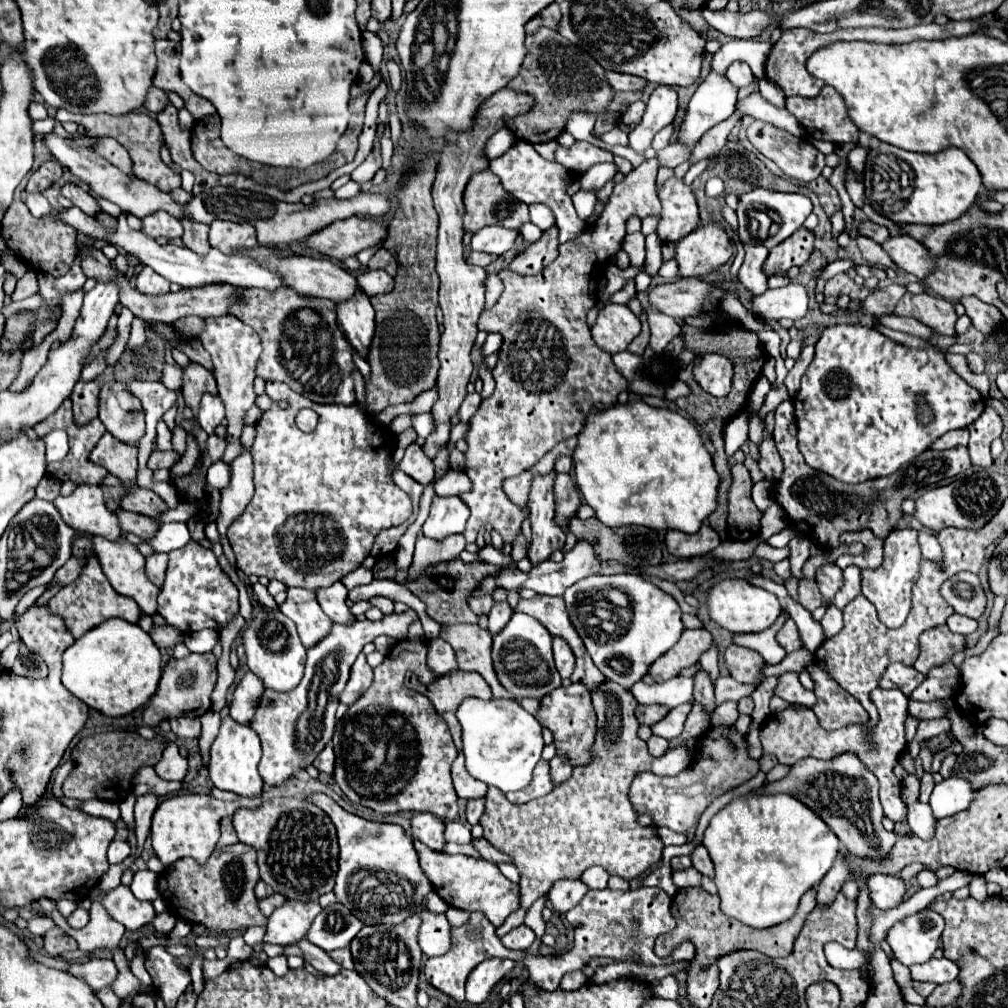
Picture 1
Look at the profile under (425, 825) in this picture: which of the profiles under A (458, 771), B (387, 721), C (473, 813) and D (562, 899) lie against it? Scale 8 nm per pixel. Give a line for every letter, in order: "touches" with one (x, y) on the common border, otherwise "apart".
A: apart
B: touches (431, 813)
C: apart
D: apart

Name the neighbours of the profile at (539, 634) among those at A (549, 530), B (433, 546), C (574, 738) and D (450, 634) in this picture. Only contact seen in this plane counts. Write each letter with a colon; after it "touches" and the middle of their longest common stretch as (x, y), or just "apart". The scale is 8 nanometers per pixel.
A: apart
B: apart
C: touches (550, 692)
D: touches (495, 673)

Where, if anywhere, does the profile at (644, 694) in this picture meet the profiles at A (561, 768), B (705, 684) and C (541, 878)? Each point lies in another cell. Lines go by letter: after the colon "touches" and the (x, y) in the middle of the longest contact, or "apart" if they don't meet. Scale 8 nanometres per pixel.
A: apart
B: touches (693, 688)
C: touches (634, 697)

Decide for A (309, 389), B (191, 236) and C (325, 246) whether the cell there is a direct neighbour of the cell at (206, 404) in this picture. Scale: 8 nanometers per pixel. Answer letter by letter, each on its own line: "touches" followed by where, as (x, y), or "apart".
A: apart
B: apart
C: apart

